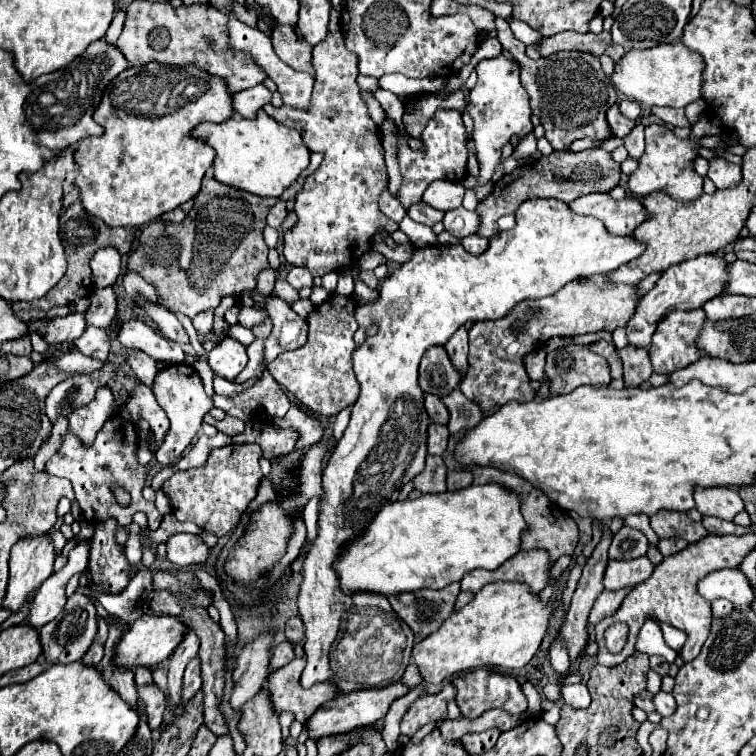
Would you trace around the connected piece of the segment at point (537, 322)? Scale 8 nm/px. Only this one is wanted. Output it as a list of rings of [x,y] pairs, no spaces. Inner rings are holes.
[[[608,274],[600,276],[588,276],[582,280],[574,280],[566,284],[562,290],[558,290],[552,296],[546,298],[528,298],[526,302],[518,302],[506,318],[490,320],[490,322],[476,322],[468,332],[470,332],[470,352],[468,352],[468,372],[464,380],[460,382],[462,394],[476,402],[482,408],[484,416],[494,414],[500,406],[504,406],[510,400],[516,402],[530,402],[534,398],[534,390],[528,384],[528,374],[524,370],[524,356],[536,348],[542,348],[546,340],[552,336],[578,336],[578,334],[590,334],[590,332],[614,332],[616,328],[624,328],[628,324],[628,318],[634,316],[636,304],[638,304],[638,286],[626,286],[626,284],[616,284],[610,280]]]

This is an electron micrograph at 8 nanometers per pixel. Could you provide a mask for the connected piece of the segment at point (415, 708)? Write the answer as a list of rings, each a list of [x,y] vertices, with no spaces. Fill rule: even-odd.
[[[446,684],[442,688],[442,692],[438,692],[438,694],[420,696],[418,700],[414,700],[410,704],[410,708],[406,710],[406,714],[402,716],[402,720],[400,720],[402,734],[414,734],[428,722],[444,722],[444,720],[448,720],[446,704],[454,698],[454,694],[456,694],[456,690],[450,684]]]

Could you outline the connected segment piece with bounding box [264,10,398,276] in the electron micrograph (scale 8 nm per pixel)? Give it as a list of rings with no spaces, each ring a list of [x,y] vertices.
[[[338,10],[330,12],[328,38],[314,46],[312,64],[316,70],[316,84],[314,84],[314,92],[312,92],[310,110],[302,112],[302,110],[294,110],[294,108],[286,108],[286,106],[276,110],[274,106],[266,106],[264,112],[268,116],[272,116],[274,120],[282,122],[284,126],[298,130],[304,144],[310,150],[326,154],[320,168],[306,180],[302,192],[296,196],[294,212],[298,214],[298,224],[290,232],[284,234],[286,262],[290,262],[292,266],[302,266],[302,268],[310,270],[312,276],[324,276],[326,272],[344,270],[344,268],[354,266],[358,262],[358,258],[370,250],[370,244],[372,244],[370,240],[374,238],[374,234],[378,230],[396,232],[398,224],[392,222],[390,218],[386,218],[378,208],[378,196],[380,196],[382,188],[388,184],[388,175],[386,166],[384,166],[384,150],[382,150],[378,128],[372,122],[372,118],[368,116],[366,104],[360,98],[360,88],[356,84],[356,76],[358,76],[356,54],[346,50],[346,46],[344,46]]]

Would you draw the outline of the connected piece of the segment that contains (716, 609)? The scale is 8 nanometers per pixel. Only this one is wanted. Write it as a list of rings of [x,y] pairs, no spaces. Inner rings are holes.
[[[718,598],[718,600],[712,602],[712,616],[714,616],[714,618],[724,618],[724,616],[728,616],[732,610],[734,610],[734,606],[732,606],[730,602],[722,600],[722,598]]]

